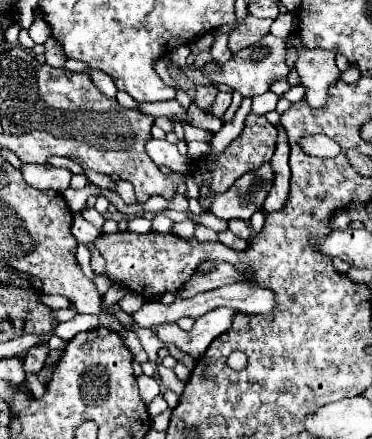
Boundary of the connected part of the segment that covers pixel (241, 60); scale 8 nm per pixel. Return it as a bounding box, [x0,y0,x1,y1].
[181,33,291,97]

